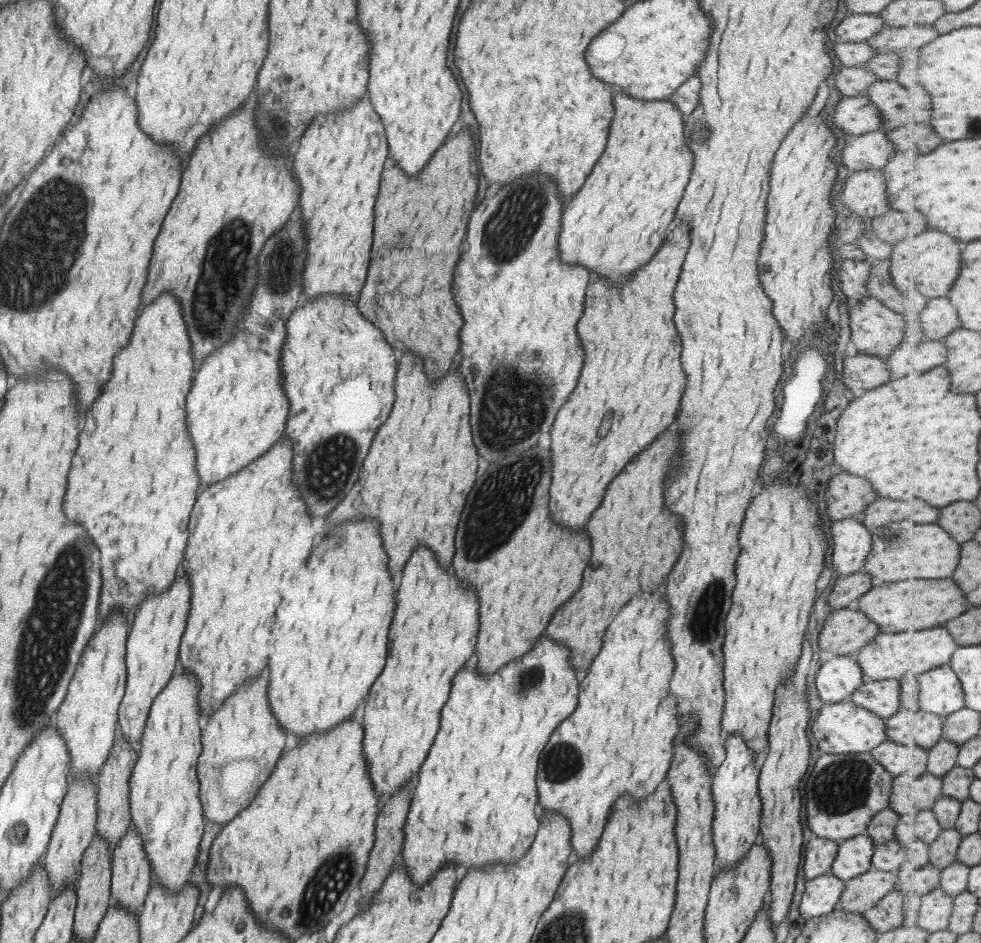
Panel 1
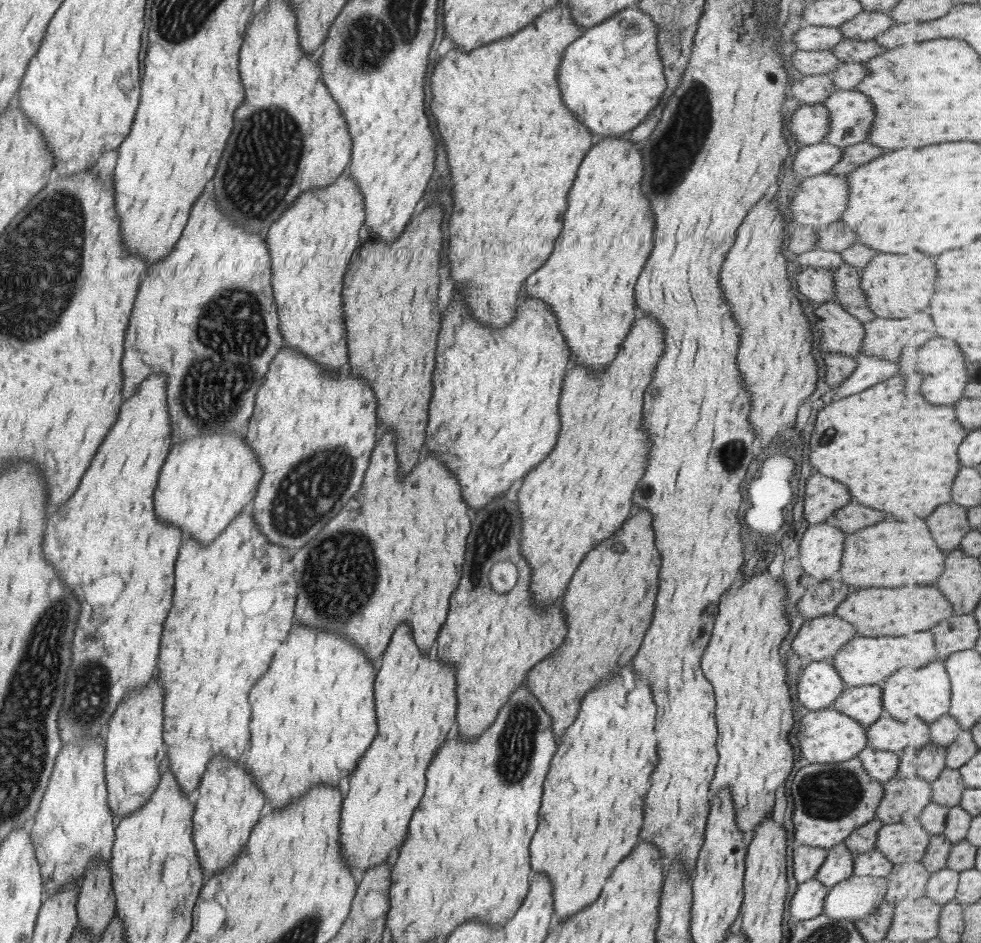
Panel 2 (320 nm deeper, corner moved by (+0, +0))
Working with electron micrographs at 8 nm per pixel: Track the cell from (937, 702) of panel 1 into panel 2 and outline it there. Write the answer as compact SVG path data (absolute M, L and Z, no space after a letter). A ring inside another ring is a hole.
M944 661L918 668L898 668L881 684L883 715L903 722L922 723L924 727L950 713L953 701L952 680Z

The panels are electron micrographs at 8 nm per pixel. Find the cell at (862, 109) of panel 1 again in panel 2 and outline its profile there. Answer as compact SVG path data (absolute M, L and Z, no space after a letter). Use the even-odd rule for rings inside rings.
M822 103L801 104L789 116L787 130L800 145L812 145L829 134L828 114Z

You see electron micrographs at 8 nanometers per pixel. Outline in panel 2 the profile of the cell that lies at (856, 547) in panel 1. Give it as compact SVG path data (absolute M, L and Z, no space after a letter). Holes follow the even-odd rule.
M833 524L808 525L799 541L798 565L817 582L837 572L843 554L843 534Z

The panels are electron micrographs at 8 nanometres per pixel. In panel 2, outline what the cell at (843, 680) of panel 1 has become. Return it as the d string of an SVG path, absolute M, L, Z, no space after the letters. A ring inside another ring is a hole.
M830 660L811 661L804 664L803 670L797 677L795 687L796 701L809 711L821 710L831 706L832 702L844 688L846 686L833 668Z

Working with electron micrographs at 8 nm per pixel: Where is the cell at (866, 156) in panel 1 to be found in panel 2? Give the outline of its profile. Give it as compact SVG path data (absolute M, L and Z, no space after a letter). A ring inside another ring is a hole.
M823 140L812 145L800 145L793 156L791 172L798 180L827 173L827 170L839 162L841 155L842 148L827 144Z

